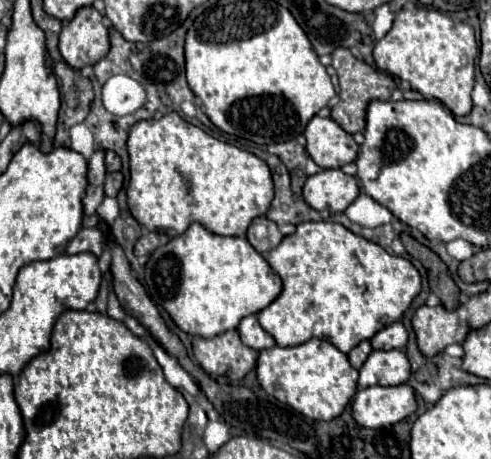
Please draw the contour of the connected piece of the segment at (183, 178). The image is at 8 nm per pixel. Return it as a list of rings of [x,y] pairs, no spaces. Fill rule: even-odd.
[[[169,112],[159,120],[141,120],[137,122],[127,138],[129,152],[129,186],[127,186],[127,204],[131,216],[155,232],[173,232],[175,236],[183,234],[189,224],[197,222],[205,230],[219,236],[239,236],[247,234],[247,228],[253,218],[263,216],[271,204],[273,180],[269,166],[253,156],[251,152],[239,150],[231,144],[225,144],[201,128],[183,120],[177,112]]]

